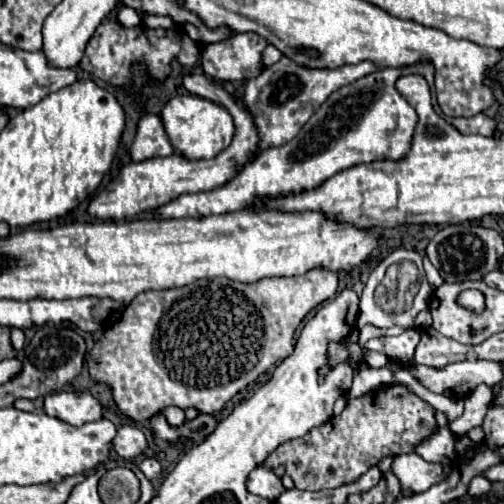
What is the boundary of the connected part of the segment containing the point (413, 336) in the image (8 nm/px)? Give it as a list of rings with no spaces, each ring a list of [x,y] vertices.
[[[416,328],[412,330],[404,330],[398,336],[378,336],[378,338],[370,338],[366,342],[368,350],[376,350],[386,354],[392,360],[398,360],[400,364],[408,364],[408,360],[414,356],[414,348],[420,340],[420,332]]]

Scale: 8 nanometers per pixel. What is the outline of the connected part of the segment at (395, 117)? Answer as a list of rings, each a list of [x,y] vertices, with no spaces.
[[[420,62],[410,70],[400,68],[392,72],[390,68],[386,68],[380,72],[372,72],[336,90],[318,108],[318,112],[314,112],[314,116],[304,124],[296,138],[282,146],[258,152],[252,160],[248,160],[242,166],[242,170],[232,180],[228,180],[228,184],[222,184],[220,188],[212,188],[208,192],[178,196],[176,200],[158,208],[156,218],[188,218],[236,212],[244,210],[256,196],[278,196],[288,192],[300,192],[306,188],[310,190],[320,186],[324,180],[328,180],[344,168],[384,158],[402,158],[410,148],[412,130],[418,122],[418,116],[414,108],[394,88],[394,78],[398,78],[398,74],[410,72],[424,74],[430,88],[434,88],[430,80],[434,68],[428,62]]]

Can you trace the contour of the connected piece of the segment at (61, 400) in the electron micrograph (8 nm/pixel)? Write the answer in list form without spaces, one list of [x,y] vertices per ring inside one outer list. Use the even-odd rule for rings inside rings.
[[[54,392],[44,398],[44,412],[72,426],[102,418],[102,404],[88,392]]]

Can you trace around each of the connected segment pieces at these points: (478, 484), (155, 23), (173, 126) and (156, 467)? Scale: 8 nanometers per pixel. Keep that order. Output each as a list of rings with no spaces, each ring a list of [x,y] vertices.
[[[476,476],[476,478],[470,482],[468,494],[470,494],[470,496],[478,496],[478,494],[488,492],[488,490],[490,490],[490,480],[484,478],[484,476]]]
[[[138,12],[138,16],[148,28],[176,28],[176,22],[170,16],[148,16],[146,12]]]
[[[184,94],[168,100],[168,104],[160,112],[160,118],[170,144],[180,156],[188,156],[188,160],[218,156],[224,148],[228,148],[234,136],[234,120],[228,114],[228,110],[216,102],[210,102],[194,94]]]
[[[144,458],[140,462],[140,470],[144,472],[144,476],[148,480],[154,480],[154,478],[158,478],[162,474],[162,466],[160,466],[160,462],[156,458]]]

